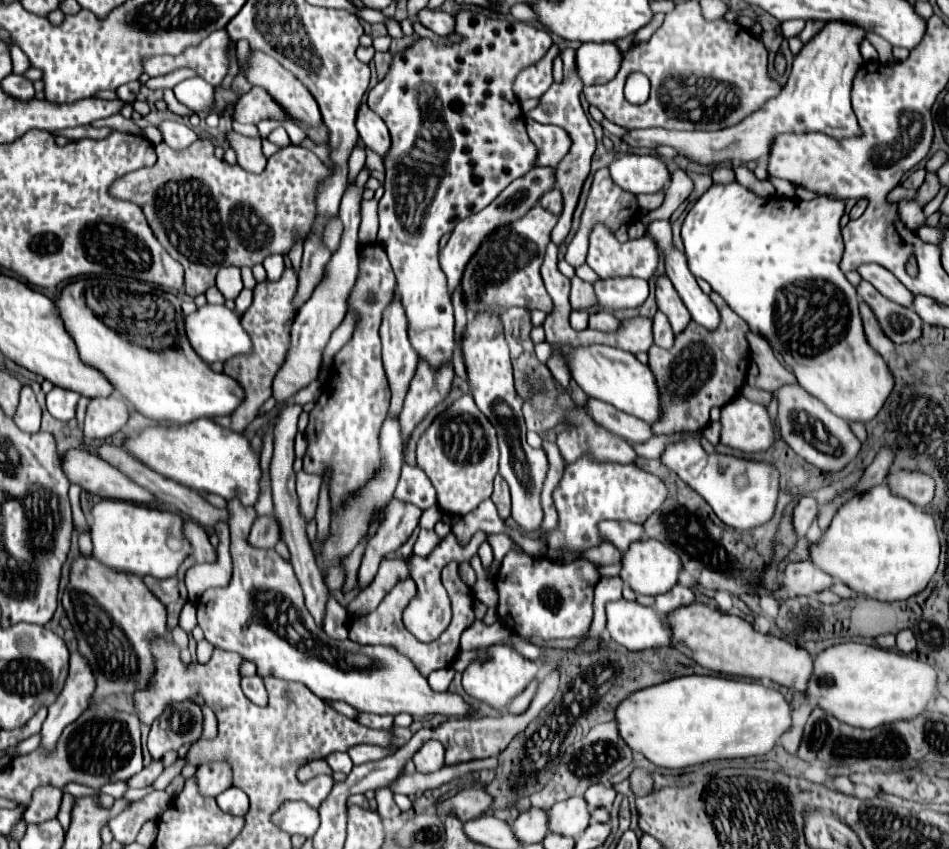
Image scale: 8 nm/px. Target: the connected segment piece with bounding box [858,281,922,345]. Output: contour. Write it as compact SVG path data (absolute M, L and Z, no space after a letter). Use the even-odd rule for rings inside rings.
M860 281L858 295L870 305L874 315L878 317L878 323L880 323L884 335L888 339L892 339L896 345L916 341L920 337L922 319L918 317L916 311L912 311L904 305L892 303L890 299L880 295L874 289L874 285L870 285L868 281Z

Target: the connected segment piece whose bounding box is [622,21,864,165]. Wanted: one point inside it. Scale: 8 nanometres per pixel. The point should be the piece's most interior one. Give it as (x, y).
(816, 97)

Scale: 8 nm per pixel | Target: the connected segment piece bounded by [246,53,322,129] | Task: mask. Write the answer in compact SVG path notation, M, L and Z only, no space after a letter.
M252 53L252 57L250 57L250 69L246 73L246 79L252 85L260 85L262 89L270 91L270 95L274 97L274 101L278 101L278 105L282 105L282 109L286 109L286 113L294 121L298 121L302 129L310 129L310 127L322 125L318 103L314 101L314 97L310 95L310 91L290 71L286 71L282 65L278 65L278 61L274 61L272 57L268 57L264 53Z

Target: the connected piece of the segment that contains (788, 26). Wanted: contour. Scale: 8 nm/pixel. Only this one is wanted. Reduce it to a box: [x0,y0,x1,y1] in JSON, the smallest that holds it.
[782,19,804,39]

